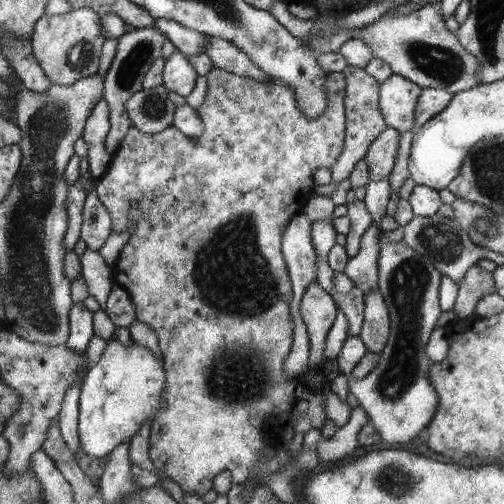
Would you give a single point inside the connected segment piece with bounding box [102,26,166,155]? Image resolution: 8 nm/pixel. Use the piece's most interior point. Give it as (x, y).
(137, 49)

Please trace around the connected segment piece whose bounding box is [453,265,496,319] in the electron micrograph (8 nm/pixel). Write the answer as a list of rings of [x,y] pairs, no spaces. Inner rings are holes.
[[[478,265],[472,266],[459,284],[454,312],[462,319],[472,316],[478,302],[495,290],[493,274],[482,270]]]

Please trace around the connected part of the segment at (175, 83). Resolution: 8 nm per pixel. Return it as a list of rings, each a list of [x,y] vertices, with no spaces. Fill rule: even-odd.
[[[178,49],[168,60],[165,60],[163,68],[163,85],[169,89],[170,92],[188,98],[190,92],[194,90],[196,84],[196,70],[190,64],[190,60],[186,58]]]

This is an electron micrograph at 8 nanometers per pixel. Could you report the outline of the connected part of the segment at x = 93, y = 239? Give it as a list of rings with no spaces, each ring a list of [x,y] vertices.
[[[92,179],[93,184],[86,195],[83,206],[83,223],[81,226],[81,239],[86,244],[87,250],[99,251],[102,244],[108,240],[112,234],[112,220],[110,214],[96,192],[96,179]]]

